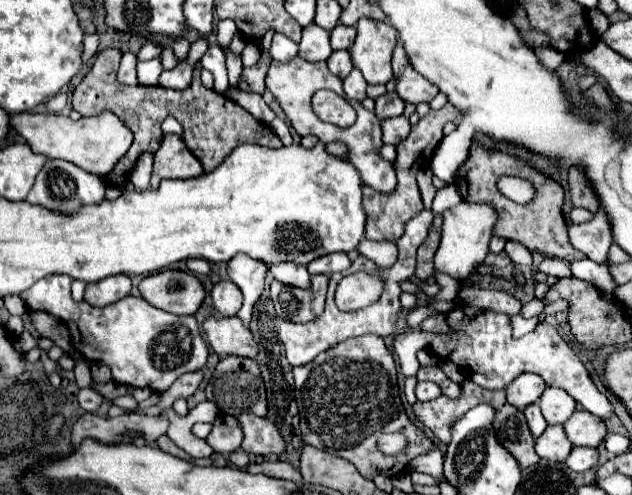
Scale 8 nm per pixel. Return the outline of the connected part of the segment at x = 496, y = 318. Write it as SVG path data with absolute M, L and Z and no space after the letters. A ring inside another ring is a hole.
M464 305L464 309L454 307L448 313L430 315L422 321L422 325L408 327L404 333L394 335L392 351L400 359L400 369L404 377L416 376L418 373L421 365L417 353L420 349L434 351L436 357L450 359L458 367L466 369L468 377L480 387L506 389L508 383L520 373L532 371L538 373L546 381L546 385L562 387L586 411L598 415L600 419L606 419L612 413L612 405L608 403L606 395L596 389L578 355L548 321L538 323L534 331L516 339L512 337L512 325L506 313L494 313L476 305Z

